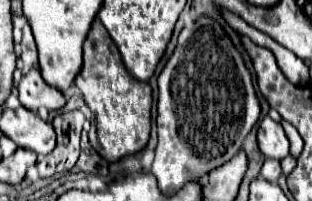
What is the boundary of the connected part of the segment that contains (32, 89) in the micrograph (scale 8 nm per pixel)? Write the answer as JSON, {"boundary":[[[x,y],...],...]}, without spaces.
{"boundary":[[[24,23],[24,27],[22,27],[22,55],[20,55],[20,59],[24,63],[22,79],[18,83],[20,103],[32,111],[38,111],[40,107],[46,107],[48,111],[62,109],[66,105],[66,97],[58,89],[46,85],[46,81],[42,79],[40,67],[38,67],[36,43],[34,43],[28,23]]]}

